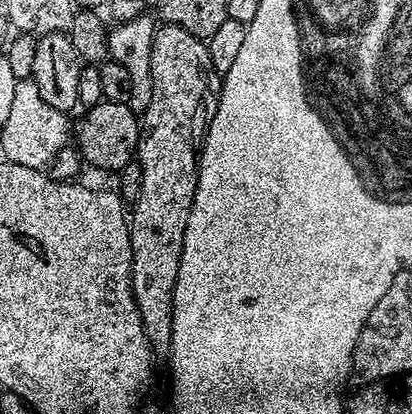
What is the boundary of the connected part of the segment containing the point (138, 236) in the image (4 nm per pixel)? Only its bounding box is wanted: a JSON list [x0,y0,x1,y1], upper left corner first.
[130,23,223,337]

